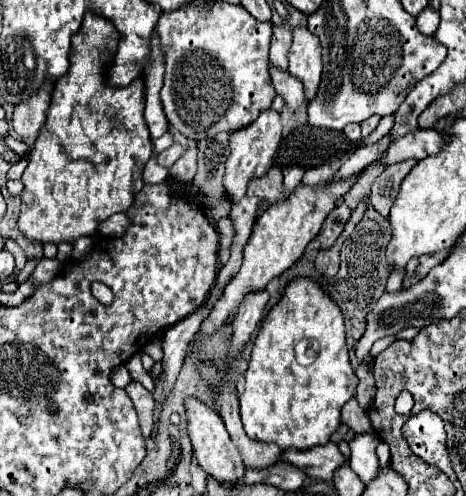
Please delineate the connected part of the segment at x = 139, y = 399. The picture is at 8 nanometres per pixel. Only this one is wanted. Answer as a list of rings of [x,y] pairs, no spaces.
[[[132,381],[125,388],[125,391],[127,391],[127,395],[129,395],[133,405],[135,405],[143,437],[151,437],[151,431],[153,431],[153,425],[155,425],[155,421],[153,421],[155,401],[152,392],[143,389],[143,386],[136,381]]]

